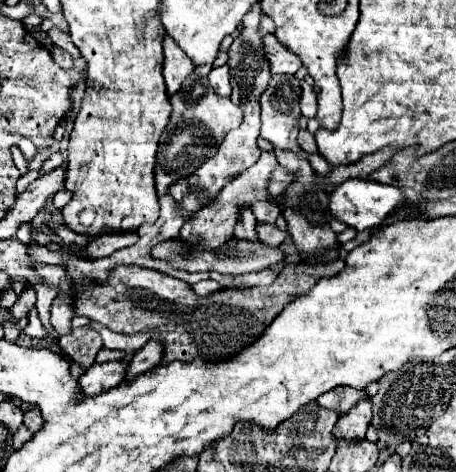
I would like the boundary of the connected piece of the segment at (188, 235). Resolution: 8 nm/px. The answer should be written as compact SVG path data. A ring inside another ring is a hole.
M262 152L260 160L252 168L244 170L240 176L236 176L236 180L226 184L226 188L218 194L218 198L210 206L202 208L192 220L188 220L184 224L184 228L180 230L178 240L184 240L184 244L204 244L204 248L214 250L220 244L224 244L228 238L232 238L236 220L238 220L244 204L252 206L256 200L272 200L272 196L266 192L266 182L268 182L268 176L272 174L272 170L276 166L278 166L276 156L272 152Z

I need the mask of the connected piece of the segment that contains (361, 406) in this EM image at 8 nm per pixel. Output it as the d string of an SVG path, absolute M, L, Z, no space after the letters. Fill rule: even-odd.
M360 400L348 414L340 416L334 428L336 440L346 440L346 442L358 442L366 438L366 430L372 420L372 404L370 400Z

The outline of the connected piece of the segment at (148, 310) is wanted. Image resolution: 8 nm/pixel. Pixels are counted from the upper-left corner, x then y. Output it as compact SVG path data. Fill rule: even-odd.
M334 258L330 262L316 262L316 264L286 264L274 284L270 286L254 286L254 288L228 288L218 290L210 296L198 296L192 292L192 288L176 278L170 278L168 274L140 268L140 266L122 266L116 268L106 284L86 284L86 290L76 294L76 314L78 316L90 316L90 320L104 324L112 332L128 332L136 334L140 330L152 330L152 338L162 340L164 344L164 360L162 364L168 364L172 360L190 362L194 356L202 356L208 360L222 360L228 356L234 356L248 344L252 344L280 312L282 308L298 298L302 292L308 292L322 276L336 276L344 268L342 258Z

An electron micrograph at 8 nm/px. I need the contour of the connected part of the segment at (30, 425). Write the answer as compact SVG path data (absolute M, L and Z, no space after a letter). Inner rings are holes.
M32 406L26 414L24 414L24 426L30 430L30 432L38 432L42 428L44 420L42 420L42 414L38 410L38 406Z

